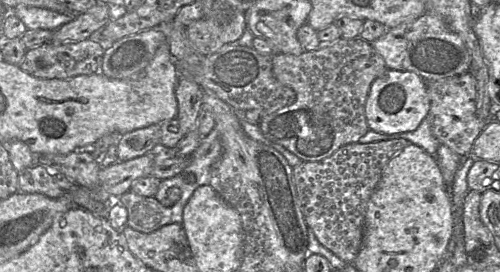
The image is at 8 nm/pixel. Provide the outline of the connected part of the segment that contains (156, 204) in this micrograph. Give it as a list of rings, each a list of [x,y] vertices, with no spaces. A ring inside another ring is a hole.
[[[183,180],[181,195],[177,202],[166,207],[155,197],[140,196],[131,190],[119,196],[118,203],[127,210],[127,225],[137,231],[150,233],[164,225],[183,223],[183,210],[198,185]]]

